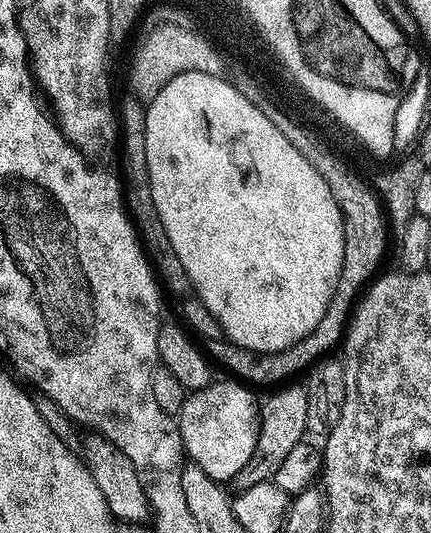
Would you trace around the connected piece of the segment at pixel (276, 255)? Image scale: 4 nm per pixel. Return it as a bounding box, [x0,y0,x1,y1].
[145,70,344,354]

